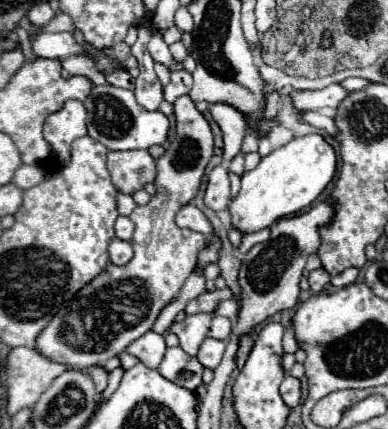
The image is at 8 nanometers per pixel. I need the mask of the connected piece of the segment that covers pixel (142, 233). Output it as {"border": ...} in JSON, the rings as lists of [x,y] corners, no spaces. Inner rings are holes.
{"border":[[[189,94],[177,98],[173,106],[177,134],[167,152],[157,158],[157,194],[149,204],[137,206],[129,216],[135,224],[131,238],[135,256],[123,268],[107,264],[105,272],[81,288],[75,298],[65,304],[65,310],[59,310],[41,330],[35,350],[53,362],[89,368],[119,356],[153,326],[161,308],[177,296],[187,276],[195,270],[197,254],[205,248],[205,236],[179,228],[175,214],[199,190],[205,166],[213,156],[213,134],[207,118],[197,110]]]}

